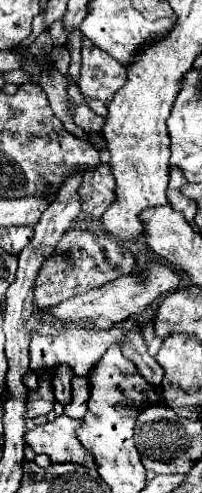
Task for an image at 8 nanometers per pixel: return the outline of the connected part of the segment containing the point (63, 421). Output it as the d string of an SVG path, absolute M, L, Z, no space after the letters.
M59 415L55 421L37 425L33 431L25 433L25 443L29 443L35 453L45 453L51 463L77 463L89 469L97 467L95 457L75 435L77 425L77 419Z

